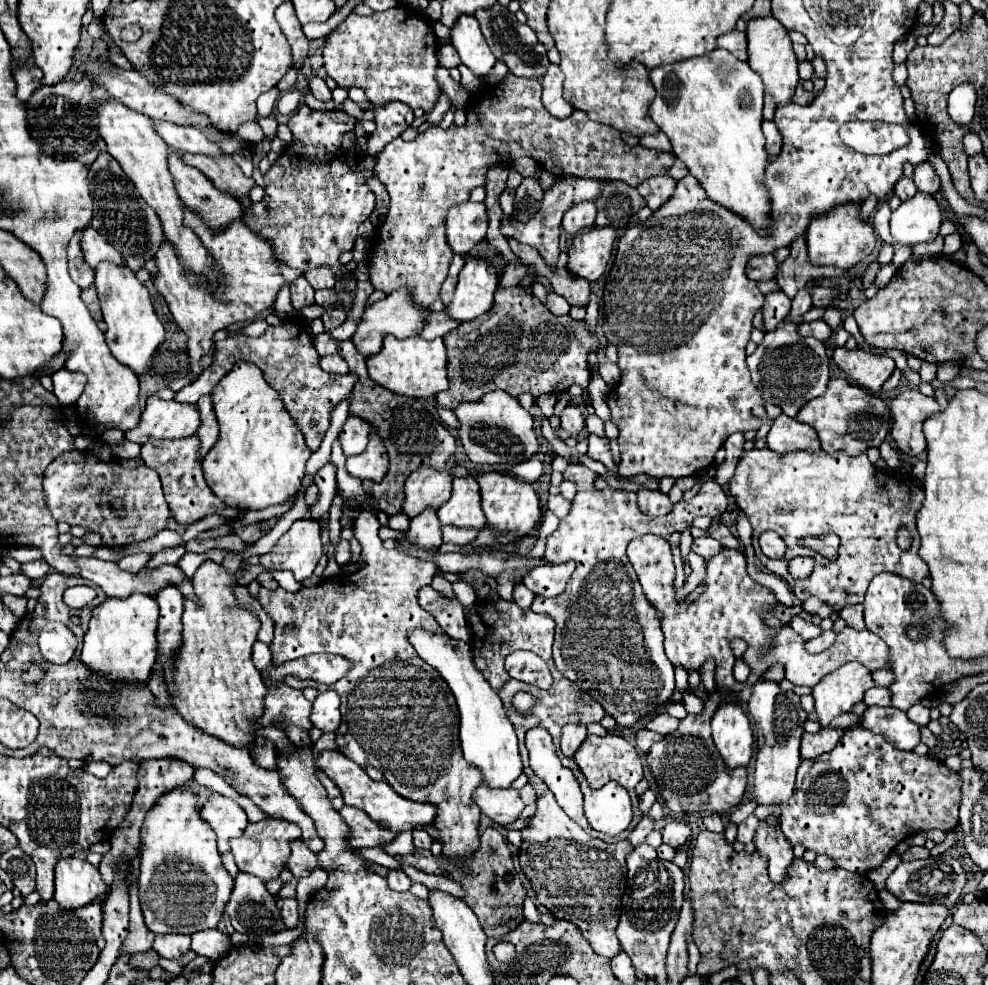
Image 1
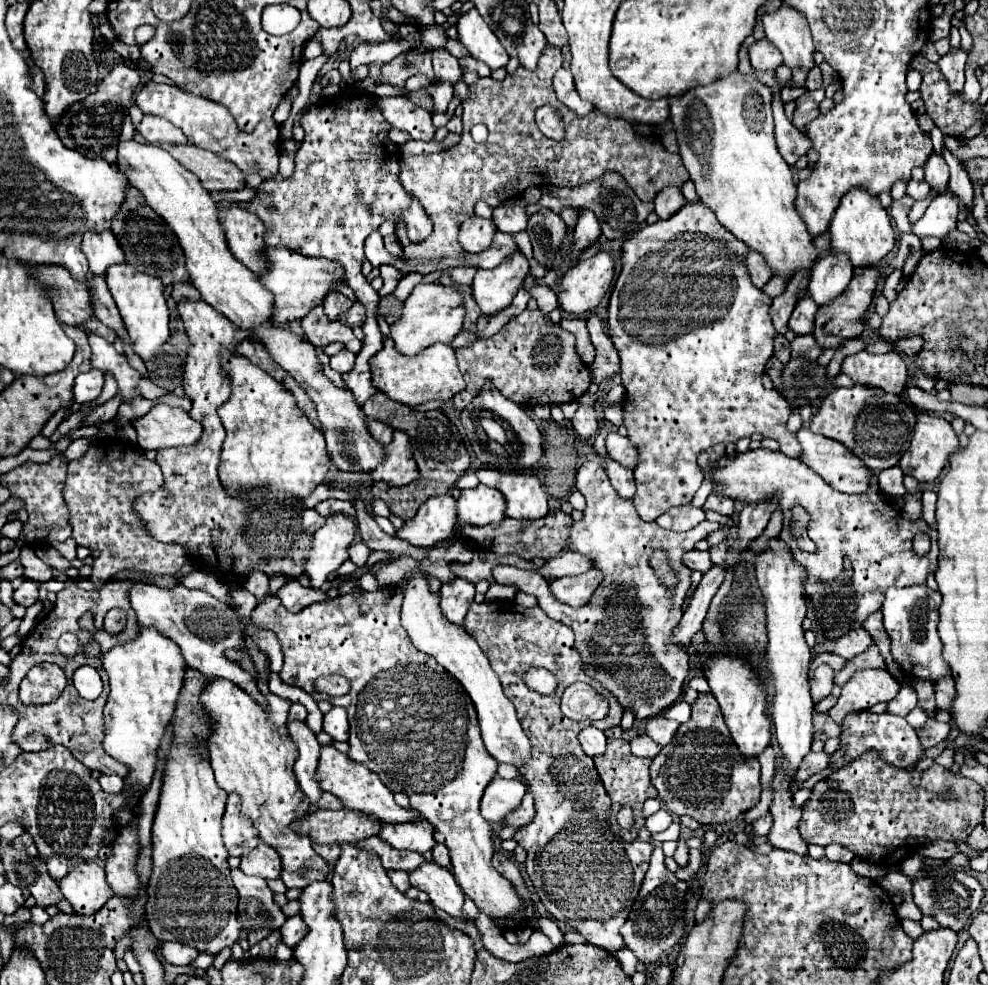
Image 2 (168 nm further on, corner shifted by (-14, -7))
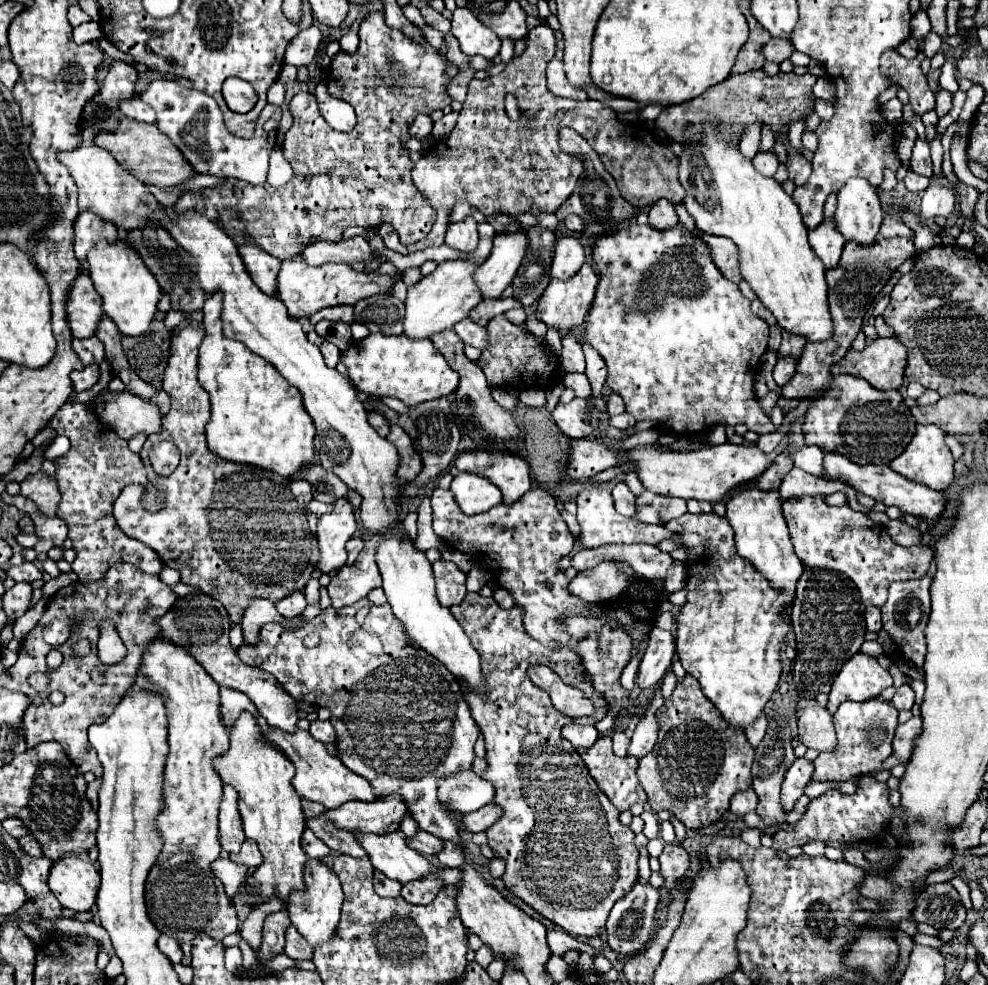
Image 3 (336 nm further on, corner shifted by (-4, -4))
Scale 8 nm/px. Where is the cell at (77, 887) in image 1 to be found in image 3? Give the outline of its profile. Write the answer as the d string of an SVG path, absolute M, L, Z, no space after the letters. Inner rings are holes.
M63 857L53 863L47 883L61 907L91 911L99 891L99 871L79 857Z

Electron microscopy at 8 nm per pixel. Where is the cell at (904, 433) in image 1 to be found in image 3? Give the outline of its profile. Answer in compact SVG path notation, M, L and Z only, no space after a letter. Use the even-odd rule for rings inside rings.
M919 423L911 443L905 447L905 451L899 457L895 457L891 461L889 467L909 481L927 485L937 491L945 489L953 481L953 455L943 439L945 439L945 433L941 433L941 429L937 425L921 425Z

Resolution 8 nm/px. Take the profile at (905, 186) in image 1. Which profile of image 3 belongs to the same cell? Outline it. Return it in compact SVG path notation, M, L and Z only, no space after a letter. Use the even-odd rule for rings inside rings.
M911 169L907 171L907 175L905 175L905 179L903 179L903 183L905 183L905 187L907 187L907 191L909 193L919 193L919 191L923 191L925 187L929 187L929 177L921 177L921 175L917 175L917 173L913 173Z

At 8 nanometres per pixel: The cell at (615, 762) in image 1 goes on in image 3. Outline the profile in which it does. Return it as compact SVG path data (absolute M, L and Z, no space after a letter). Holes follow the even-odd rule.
M599 737L593 747L579 749L579 755L585 761L591 777L597 781L599 789L609 797L609 801L617 807L619 813L627 811L633 803L645 803L647 801L647 795L645 795L643 787L639 785L639 779L635 775L635 771L637 771L637 759L631 757L631 755L617 757L611 751L611 737Z

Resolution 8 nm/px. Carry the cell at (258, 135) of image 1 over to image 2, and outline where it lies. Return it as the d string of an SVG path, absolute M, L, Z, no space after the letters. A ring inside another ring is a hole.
M149 82L135 94L135 104L145 112L145 114L155 114L163 116L175 126L183 130L187 140L203 150L211 150L219 154L223 160L233 162L243 170L243 174L259 174L261 178L269 180L277 176L277 162L279 162L281 152L280 125L274 119L266 118L262 120L250 134L241 132L235 124L235 118L223 104L215 104L213 100L189 94L181 88L167 86L167 84L157 84Z

